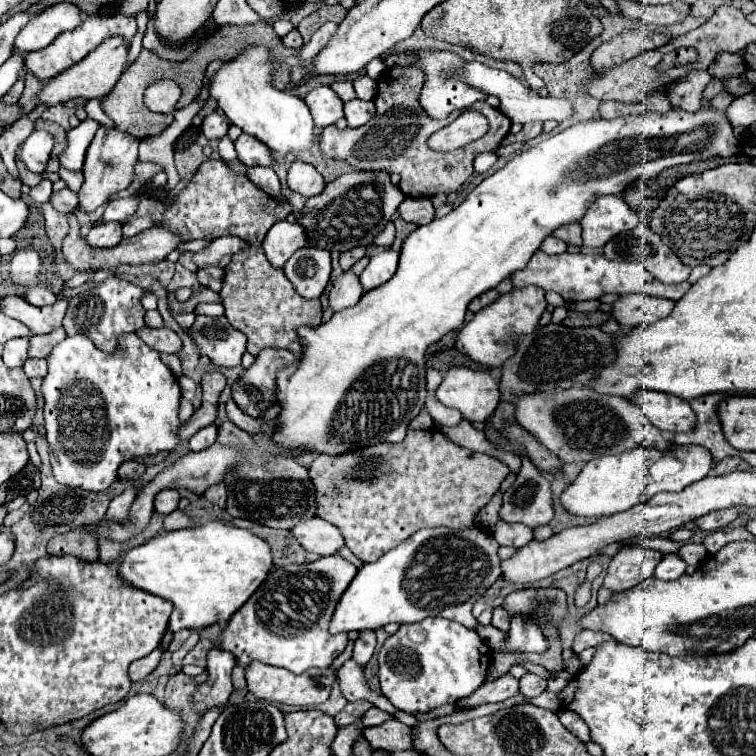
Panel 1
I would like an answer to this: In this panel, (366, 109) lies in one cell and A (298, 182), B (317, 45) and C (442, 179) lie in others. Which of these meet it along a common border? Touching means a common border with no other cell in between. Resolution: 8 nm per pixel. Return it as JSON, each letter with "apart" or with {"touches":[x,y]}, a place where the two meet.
{"A":"apart","B":"apart","C":{"touches":[371,117]}}

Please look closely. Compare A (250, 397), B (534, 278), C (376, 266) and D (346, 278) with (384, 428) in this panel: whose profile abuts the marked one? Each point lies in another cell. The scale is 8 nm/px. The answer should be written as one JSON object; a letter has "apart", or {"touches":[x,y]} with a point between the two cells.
{"A":{"touches":[276,376]},"B":{"touches":[525,265]},"C":{"touches":[388,278]},"D":{"touches":[351,305]}}

